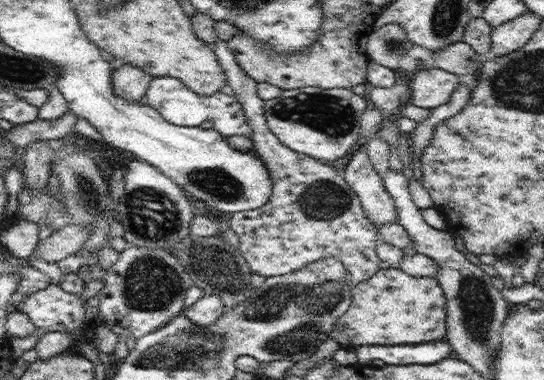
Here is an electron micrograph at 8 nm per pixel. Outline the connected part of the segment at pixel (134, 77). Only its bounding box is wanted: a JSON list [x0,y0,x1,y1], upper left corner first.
[113,66,153,103]

